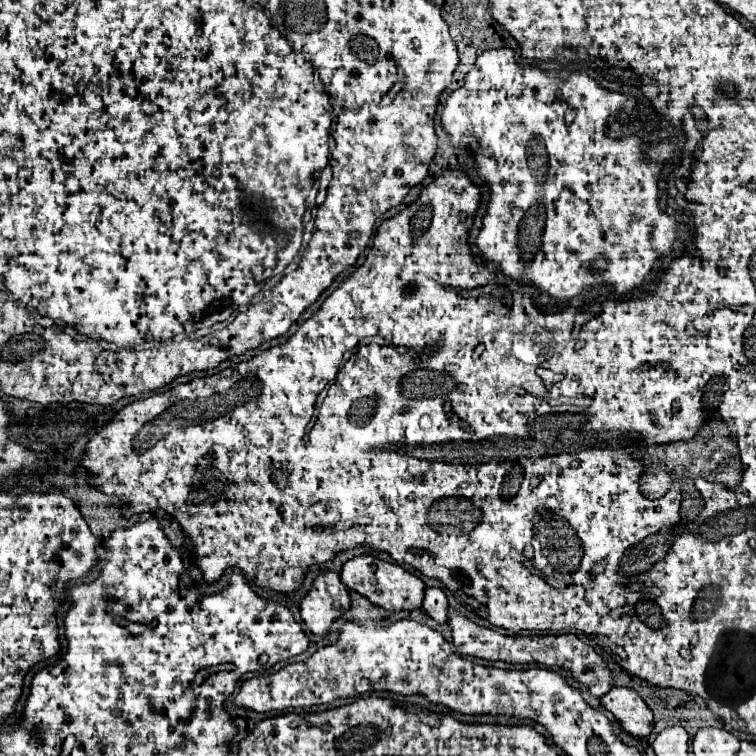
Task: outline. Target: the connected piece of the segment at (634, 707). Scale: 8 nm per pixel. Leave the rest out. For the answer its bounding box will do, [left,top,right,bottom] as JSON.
[602,686,654,736]

